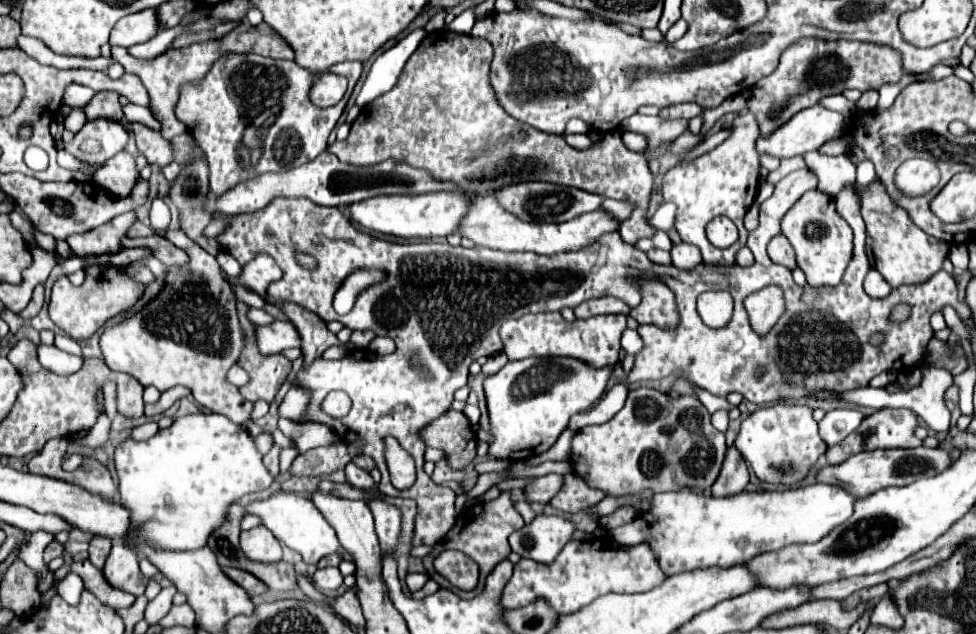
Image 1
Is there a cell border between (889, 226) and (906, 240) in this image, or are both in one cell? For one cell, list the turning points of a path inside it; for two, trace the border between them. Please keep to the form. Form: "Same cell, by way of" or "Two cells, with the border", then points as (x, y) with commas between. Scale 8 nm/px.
Same cell, by way of (905, 241)

